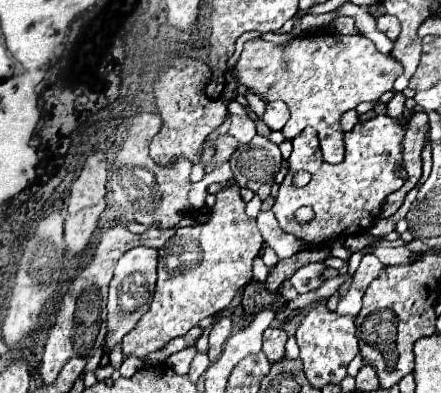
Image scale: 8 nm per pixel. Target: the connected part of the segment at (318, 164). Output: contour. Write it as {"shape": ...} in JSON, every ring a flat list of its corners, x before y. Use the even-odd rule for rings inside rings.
{"shape":[[376,116,366,122,356,122,356,126,344,134,344,160,340,164,326,164,322,159,318,136,314,130,304,128,296,138,292,138,294,150,288,158,290,170,280,184,274,214,284,232,294,234,308,246,326,244,348,234,358,234,370,228,380,216,380,206,390,192,396,192,404,180,398,176,396,166,402,164,402,138,406,128,400,126,390,116],[298,172,310,172,312,180,298,188,294,186,294,176],[300,206,310,206,314,218,310,222,298,222,294,212]]}

